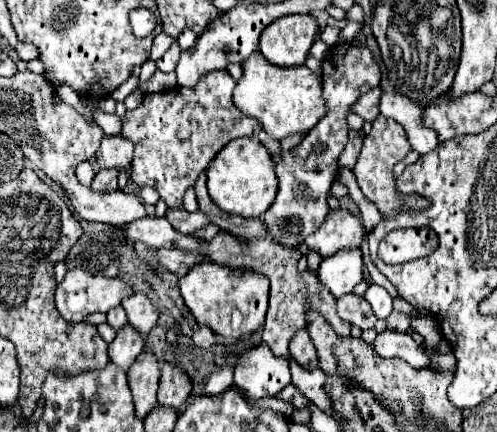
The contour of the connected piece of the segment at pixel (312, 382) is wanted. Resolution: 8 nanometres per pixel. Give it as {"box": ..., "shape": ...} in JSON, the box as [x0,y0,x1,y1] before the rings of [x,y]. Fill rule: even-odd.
{"box":[290,358,332,416],"shape":[[[292,358],[290,362],[290,374],[292,374],[292,384],[308,398],[312,400],[320,410],[332,416],[332,402],[328,394],[322,390],[322,384],[326,382],[326,374],[320,368],[314,370],[304,370],[300,364],[296,364]]]}

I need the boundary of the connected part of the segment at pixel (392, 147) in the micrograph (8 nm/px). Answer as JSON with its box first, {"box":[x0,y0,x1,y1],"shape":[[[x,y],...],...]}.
{"box":[354,116,426,216],"shape":[[[378,116],[372,122],[372,132],[364,136],[364,144],[362,144],[362,152],[358,156],[358,162],[354,166],[354,176],[358,180],[360,190],[364,192],[364,196],[368,200],[372,200],[382,216],[390,216],[390,212],[396,212],[396,208],[406,206],[406,208],[426,208],[426,200],[422,200],[420,196],[398,196],[396,188],[394,188],[394,176],[392,176],[392,168],[396,162],[404,160],[408,154],[410,146],[406,144],[406,136],[402,132],[402,128],[398,128],[396,120]]]}

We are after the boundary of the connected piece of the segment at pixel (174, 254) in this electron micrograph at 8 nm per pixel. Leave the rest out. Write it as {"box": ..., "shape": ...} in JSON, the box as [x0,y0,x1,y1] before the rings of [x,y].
{"box":[156,230,350,358],"shape":[[[220,230],[212,240],[208,240],[208,252],[206,254],[196,254],[196,252],[182,252],[180,248],[160,248],[156,252],[156,260],[170,272],[178,272],[180,266],[194,266],[200,260],[210,260],[228,268],[250,268],[256,272],[262,272],[270,280],[270,308],[266,314],[266,324],[262,330],[262,340],[272,348],[276,356],[290,358],[288,345],[292,336],[308,326],[306,312],[308,308],[324,316],[324,320],[334,328],[338,338],[348,338],[350,336],[350,324],[344,322],[336,314],[336,300],[328,296],[326,288],[322,288],[320,280],[316,280],[314,274],[298,272],[296,264],[300,260],[300,252],[296,248],[282,248],[274,244],[270,238],[244,238],[244,236],[234,236],[230,232]]]}

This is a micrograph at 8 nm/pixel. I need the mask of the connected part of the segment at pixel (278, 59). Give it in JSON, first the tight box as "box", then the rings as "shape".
{"box":[260,14,318,66],"shape":[[[310,14],[282,16],[268,24],[260,36],[260,52],[278,66],[304,64],[318,24]]]}

